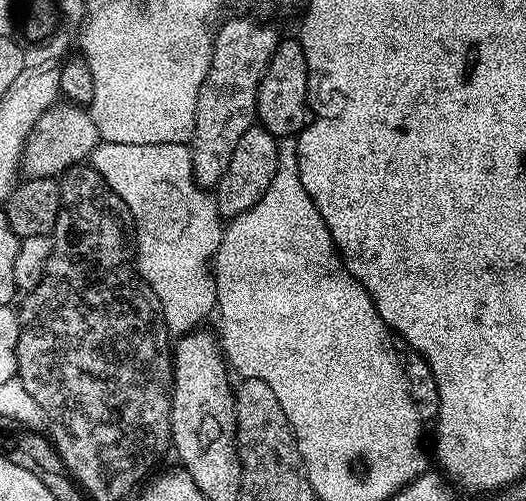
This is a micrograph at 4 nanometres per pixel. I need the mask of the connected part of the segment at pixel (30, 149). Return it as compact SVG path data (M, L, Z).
M71 103L51 105L32 127L22 148L20 169L26 177L57 178L73 165L85 162L99 143L98 128L89 112L83 106Z

